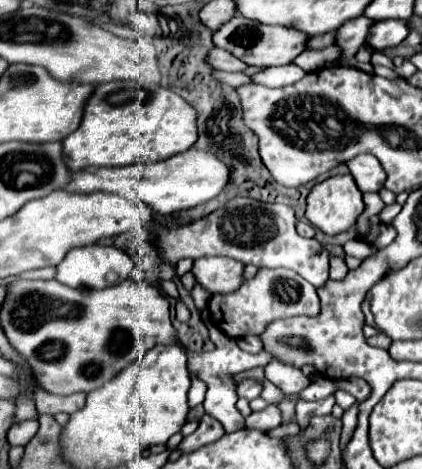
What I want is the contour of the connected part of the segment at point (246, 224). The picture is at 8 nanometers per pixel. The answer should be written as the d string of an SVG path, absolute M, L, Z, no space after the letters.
M233 198L223 208L189 226L155 232L153 246L159 250L159 258L169 266L175 266L181 258L197 260L203 256L229 256L257 268L291 268L315 288L321 288L329 280L329 254L317 240L301 238L295 224L295 212L285 204L263 204L249 198Z

